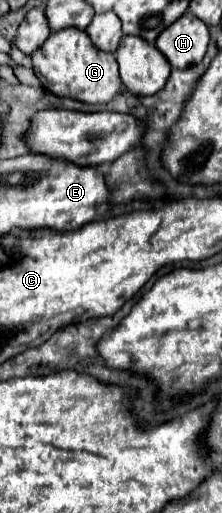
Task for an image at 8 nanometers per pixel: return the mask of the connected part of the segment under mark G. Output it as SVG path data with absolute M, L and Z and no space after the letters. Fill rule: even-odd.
M66 27L52 33L46 43L32 53L32 65L42 81L42 87L58 97L70 97L84 103L108 103L118 91L122 91L122 81L118 75L118 63L114 53L96 49L88 39L86 31L76 27Z

